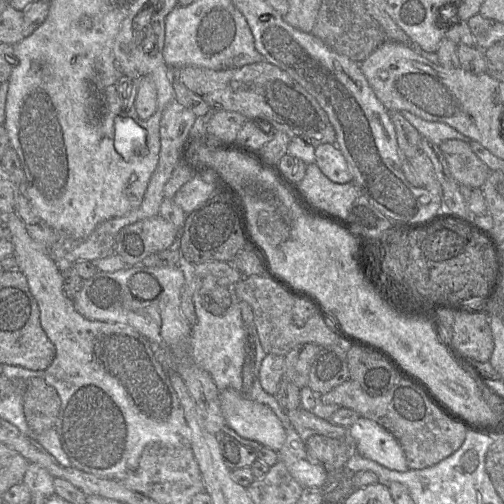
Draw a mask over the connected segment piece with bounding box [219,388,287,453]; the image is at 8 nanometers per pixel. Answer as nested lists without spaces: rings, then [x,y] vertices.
[[[233,388],[219,392],[219,404],[225,425],[262,447],[280,451],[287,431],[271,408],[250,400]]]

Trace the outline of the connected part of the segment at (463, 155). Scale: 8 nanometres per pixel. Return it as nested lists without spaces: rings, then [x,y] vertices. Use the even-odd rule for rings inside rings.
[[[449,139],[439,145],[450,173],[459,185],[481,188],[490,169],[473,152],[470,145],[461,140]]]

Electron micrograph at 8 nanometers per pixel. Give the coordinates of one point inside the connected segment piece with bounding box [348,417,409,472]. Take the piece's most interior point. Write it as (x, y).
(372, 441)

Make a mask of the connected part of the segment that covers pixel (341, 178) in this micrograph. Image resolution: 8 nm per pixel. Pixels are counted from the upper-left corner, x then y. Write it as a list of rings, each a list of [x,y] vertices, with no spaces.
[[[321,144],[315,148],[315,163],[335,183],[353,180],[347,161],[336,144]]]

